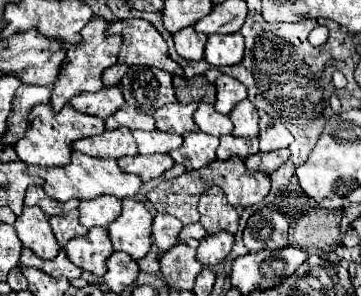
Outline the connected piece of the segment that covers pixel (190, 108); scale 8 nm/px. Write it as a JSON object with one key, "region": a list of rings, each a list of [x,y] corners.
{"region":[[[169,103],[163,105],[161,109],[155,111],[155,121],[157,121],[157,129],[165,131],[165,133],[175,133],[175,135],[185,135],[191,131],[197,131],[199,127],[193,121],[193,111],[197,109],[197,105],[189,103]]]}

